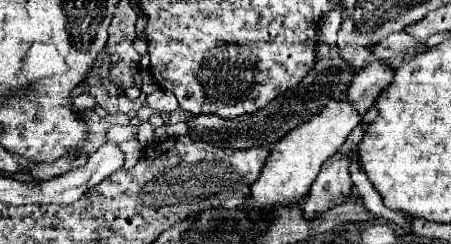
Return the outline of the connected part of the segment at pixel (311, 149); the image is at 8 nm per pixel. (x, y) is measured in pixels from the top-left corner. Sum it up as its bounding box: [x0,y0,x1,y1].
[244,101,360,209]

